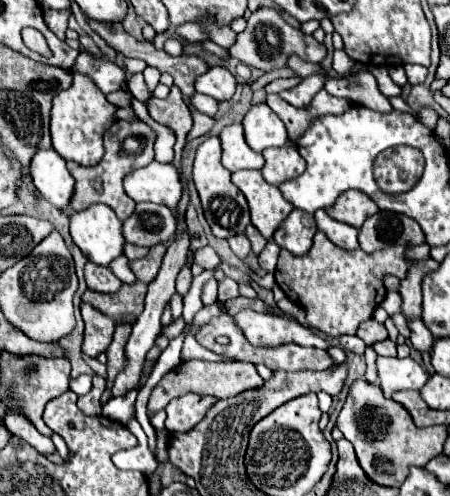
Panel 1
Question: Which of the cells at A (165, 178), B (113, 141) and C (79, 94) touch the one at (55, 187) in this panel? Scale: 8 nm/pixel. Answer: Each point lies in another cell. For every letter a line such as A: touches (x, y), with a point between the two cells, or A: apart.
A: apart
B: touches (74, 184)
C: touches (59, 154)

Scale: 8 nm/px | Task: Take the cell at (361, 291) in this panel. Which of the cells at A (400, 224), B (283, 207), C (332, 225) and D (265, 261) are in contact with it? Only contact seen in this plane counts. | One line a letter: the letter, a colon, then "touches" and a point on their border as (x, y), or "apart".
A: touches (382, 248)
B: apart
C: touches (334, 243)
D: touches (277, 260)

